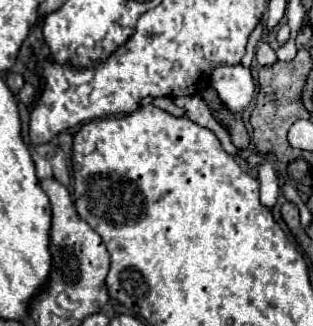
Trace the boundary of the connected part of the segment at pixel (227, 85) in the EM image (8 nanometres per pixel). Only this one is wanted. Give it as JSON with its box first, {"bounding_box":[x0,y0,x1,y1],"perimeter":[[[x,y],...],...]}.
{"bounding_box":[211,66,255,112],"perimeter":[[[219,66],[211,74],[211,84],[219,94],[221,102],[231,112],[243,112],[253,100],[255,84],[251,78],[251,70],[239,66]]]}

